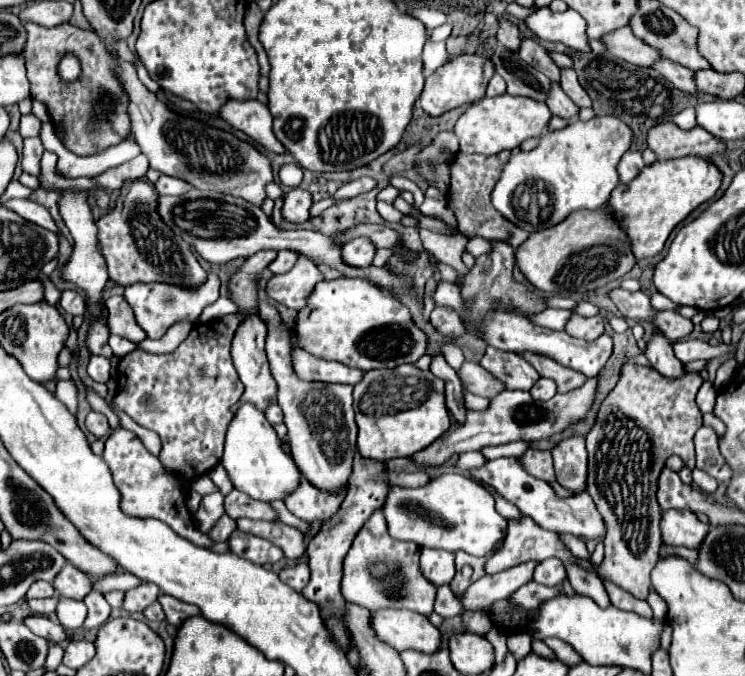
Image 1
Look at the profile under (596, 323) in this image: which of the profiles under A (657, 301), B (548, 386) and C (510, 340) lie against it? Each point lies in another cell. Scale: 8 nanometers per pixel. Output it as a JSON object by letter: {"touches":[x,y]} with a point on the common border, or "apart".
{"A":"apart","B":"apart","C":{"touches":[583,337]}}

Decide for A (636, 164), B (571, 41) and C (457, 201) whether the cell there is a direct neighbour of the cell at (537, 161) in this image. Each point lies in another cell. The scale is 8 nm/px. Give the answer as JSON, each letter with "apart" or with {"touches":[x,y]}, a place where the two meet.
{"A":{"touches":[618,163]},"B":"apart","C":{"touches":[498,210]}}

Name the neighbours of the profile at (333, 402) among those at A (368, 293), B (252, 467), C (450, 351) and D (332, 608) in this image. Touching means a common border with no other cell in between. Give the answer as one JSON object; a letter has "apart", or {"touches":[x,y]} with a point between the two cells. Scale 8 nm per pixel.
{"A":{"touches":[292,337]},"B":{"touches":[296,464]},"C":"apart","D":{"touches":[352,468]}}

